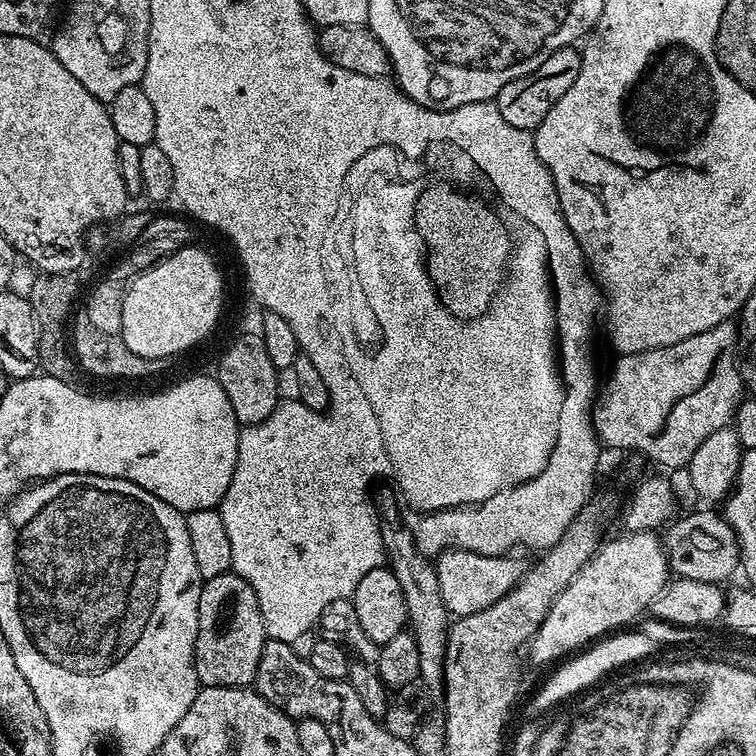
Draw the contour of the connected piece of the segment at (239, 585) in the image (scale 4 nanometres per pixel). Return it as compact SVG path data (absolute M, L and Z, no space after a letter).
M230 571L201 583L198 598L196 673L203 687L243 688L251 685L256 678L265 639L258 594L254 594L250 582Z

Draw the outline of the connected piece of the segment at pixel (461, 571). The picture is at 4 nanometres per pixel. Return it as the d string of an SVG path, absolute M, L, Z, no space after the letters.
M450 548L435 557L434 567L438 574L438 586L442 594L442 602L446 610L456 618L469 616L478 610L486 610L486 606L494 606L498 598L502 598L520 579L524 577L526 564L515 560L515 555L487 556L474 554L470 550Z

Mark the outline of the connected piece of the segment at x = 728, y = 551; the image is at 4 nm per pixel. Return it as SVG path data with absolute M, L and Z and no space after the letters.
M719 511L716 512L692 512L689 516L681 515L673 519L667 525L662 536L664 553L668 556L668 567L673 577L694 582L710 582L711 584L723 585L732 575L737 575L740 568L740 543L729 526L727 520Z

